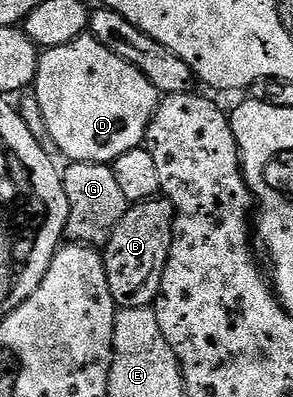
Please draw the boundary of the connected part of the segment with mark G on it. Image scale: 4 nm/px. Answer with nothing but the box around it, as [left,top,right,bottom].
[62,161,129,247]

